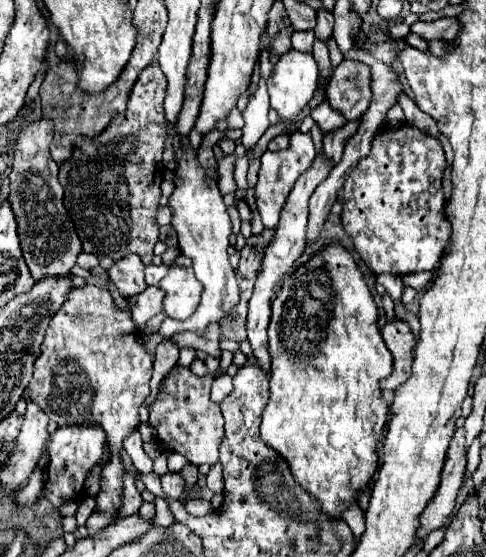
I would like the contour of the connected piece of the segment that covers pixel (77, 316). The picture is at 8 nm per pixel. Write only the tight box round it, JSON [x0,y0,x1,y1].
[25,284,153,534]

